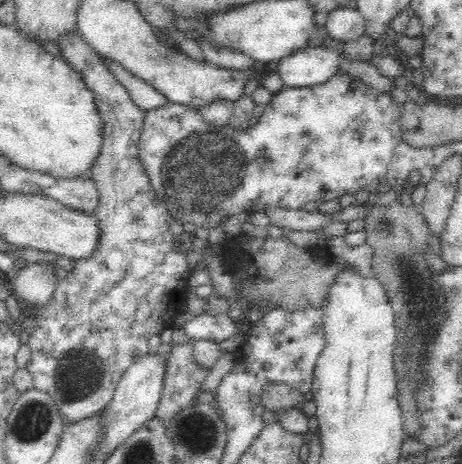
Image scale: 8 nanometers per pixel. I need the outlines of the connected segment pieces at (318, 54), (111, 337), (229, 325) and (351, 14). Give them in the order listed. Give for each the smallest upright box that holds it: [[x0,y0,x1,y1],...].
[[277,46,339,87],[26,35,190,425],[183,314,240,343],[326,7,366,42]]

